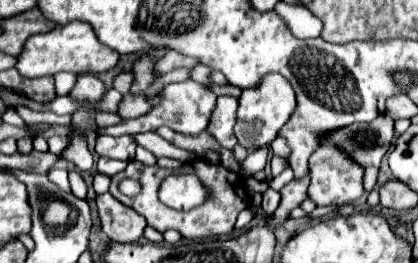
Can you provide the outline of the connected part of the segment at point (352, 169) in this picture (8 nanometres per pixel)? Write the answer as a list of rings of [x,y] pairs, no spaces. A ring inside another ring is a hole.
[[[326,144],[312,154],[310,176],[312,176],[312,182],[308,188],[308,196],[316,202],[316,206],[328,206],[328,204],[340,204],[342,206],[342,204],[358,200],[364,194],[364,188],[362,188],[364,166],[354,162],[336,144]]]

